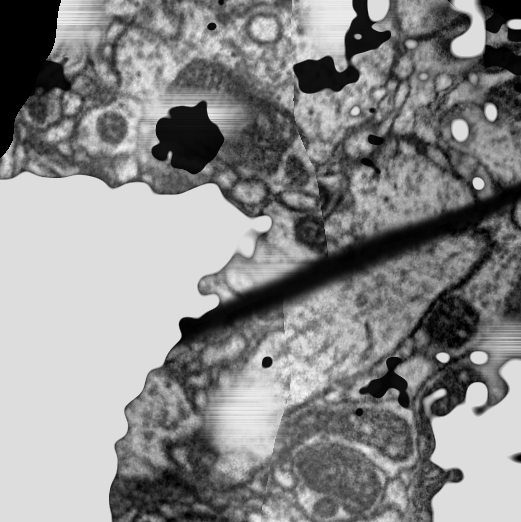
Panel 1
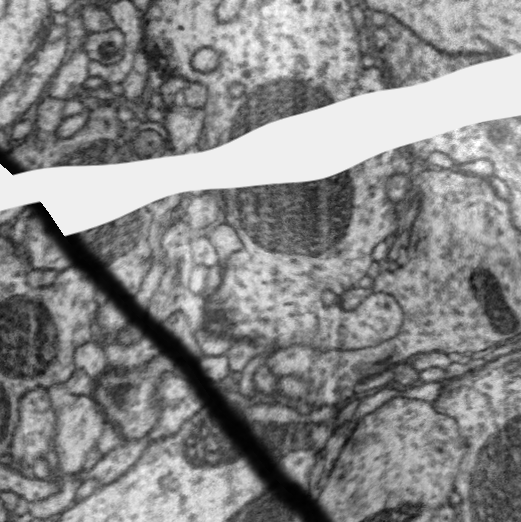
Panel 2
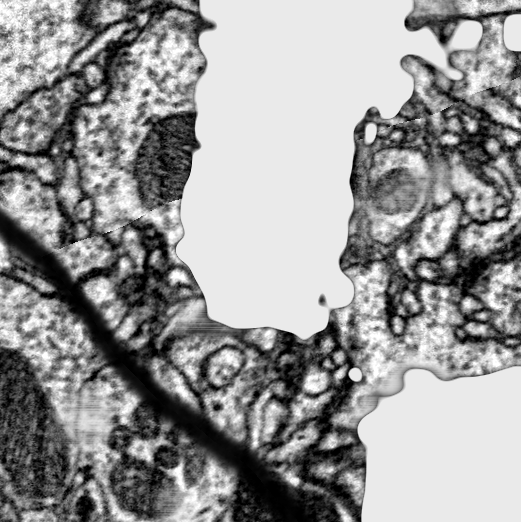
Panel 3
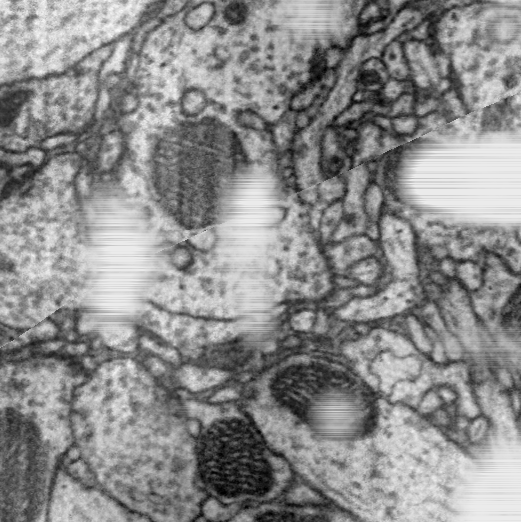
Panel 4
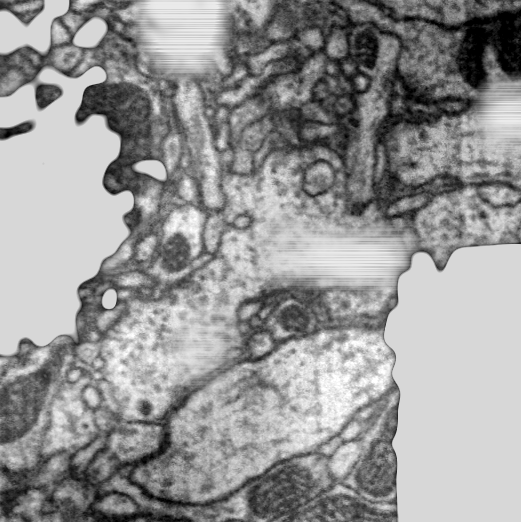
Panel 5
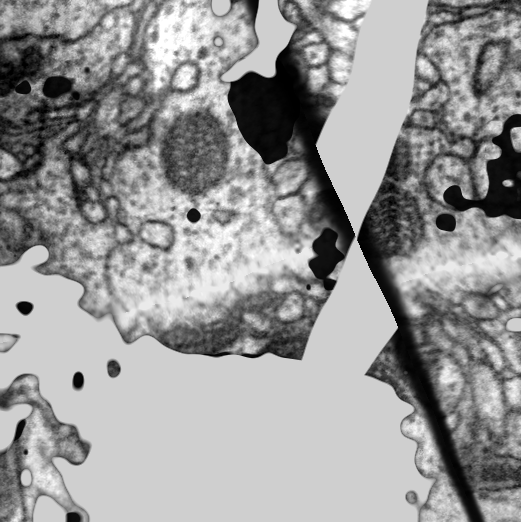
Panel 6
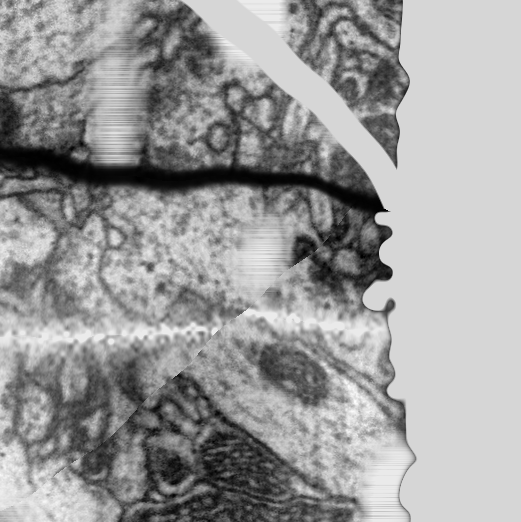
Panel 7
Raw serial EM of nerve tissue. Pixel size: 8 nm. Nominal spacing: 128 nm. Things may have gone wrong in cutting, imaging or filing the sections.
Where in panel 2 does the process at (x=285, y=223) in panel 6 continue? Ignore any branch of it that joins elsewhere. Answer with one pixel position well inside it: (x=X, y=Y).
(x=204, y=254)

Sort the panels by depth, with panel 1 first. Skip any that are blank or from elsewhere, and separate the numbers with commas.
1, 5, 7, 6, 4, 2, 3

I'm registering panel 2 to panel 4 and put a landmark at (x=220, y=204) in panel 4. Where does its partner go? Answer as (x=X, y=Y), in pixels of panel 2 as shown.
(x=276, y=229)

